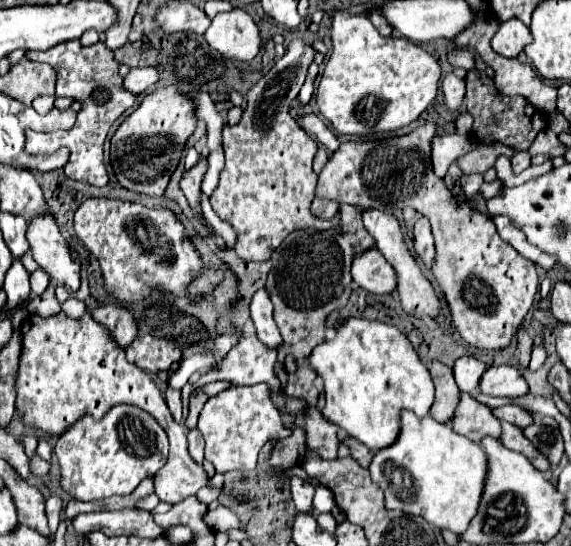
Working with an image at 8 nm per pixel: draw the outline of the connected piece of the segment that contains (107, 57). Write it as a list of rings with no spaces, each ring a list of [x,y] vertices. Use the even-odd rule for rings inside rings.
[[[77,39],[63,41],[47,51],[29,51],[29,59],[33,61],[45,61],[55,67],[57,71],[57,95],[59,97],[73,97],[75,101],[83,103],[83,109],[77,115],[77,123],[69,131],[54,133],[31,133],[27,129],[27,143],[25,151],[33,155],[49,155],[57,151],[59,147],[69,147],[71,157],[65,165],[65,175],[75,181],[85,181],[95,187],[107,185],[109,177],[103,163],[103,143],[111,129],[111,125],[119,119],[121,113],[125,113],[129,107],[135,105],[137,97],[133,97],[129,91],[123,91],[123,79],[119,75],[119,63],[115,61],[113,53],[107,51],[105,43],[95,43],[91,47],[83,47]]]

